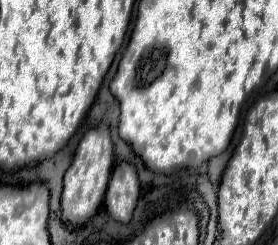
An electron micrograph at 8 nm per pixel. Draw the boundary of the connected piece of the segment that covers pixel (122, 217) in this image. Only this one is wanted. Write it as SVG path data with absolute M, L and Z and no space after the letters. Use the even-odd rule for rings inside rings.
M127 162L115 164L107 186L107 194L105 194L105 208L109 216L123 224L129 222L133 208L137 204L137 198L139 198L139 180L137 180L135 166ZM135 184L137 184L137 190L135 190Z

